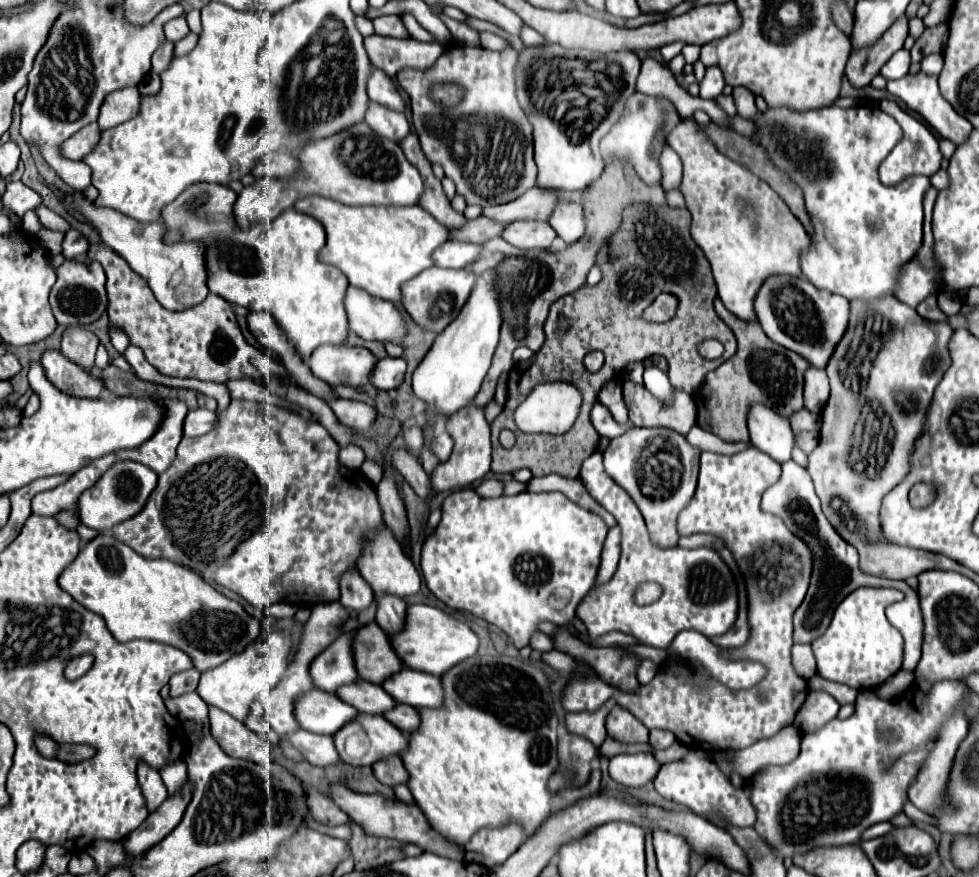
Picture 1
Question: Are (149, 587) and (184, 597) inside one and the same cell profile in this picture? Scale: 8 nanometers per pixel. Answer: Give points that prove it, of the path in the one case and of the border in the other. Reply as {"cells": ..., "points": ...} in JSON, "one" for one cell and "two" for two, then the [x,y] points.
{"cells":"one","points":[[167,591]]}

